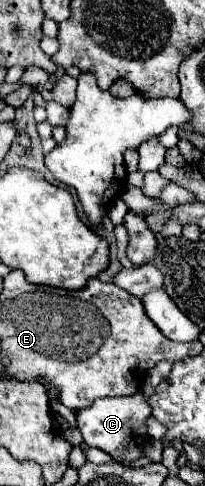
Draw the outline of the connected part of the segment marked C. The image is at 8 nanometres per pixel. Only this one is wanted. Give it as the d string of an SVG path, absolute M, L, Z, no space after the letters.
M134 393L130 397L104 397L98 399L86 411L78 411L78 429L84 437L84 443L90 447L98 447L106 451L114 461L122 465L130 465L132 461L144 457L144 443L146 443L146 419L150 417L150 407L142 393Z

